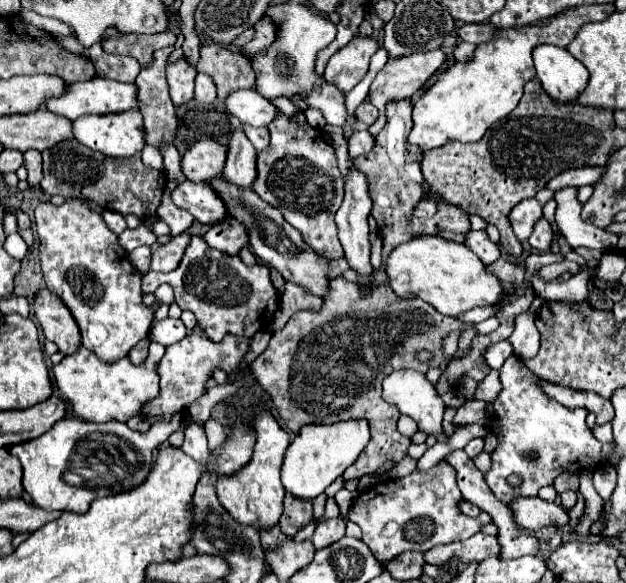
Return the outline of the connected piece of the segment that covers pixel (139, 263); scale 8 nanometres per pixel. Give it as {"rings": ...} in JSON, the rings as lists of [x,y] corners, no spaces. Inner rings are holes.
{"rings":[[[142,246],[142,248],[136,248],[130,252],[130,260],[132,264],[136,266],[138,272],[146,274],[150,270],[150,262],[152,262],[152,252],[148,246]]]}

